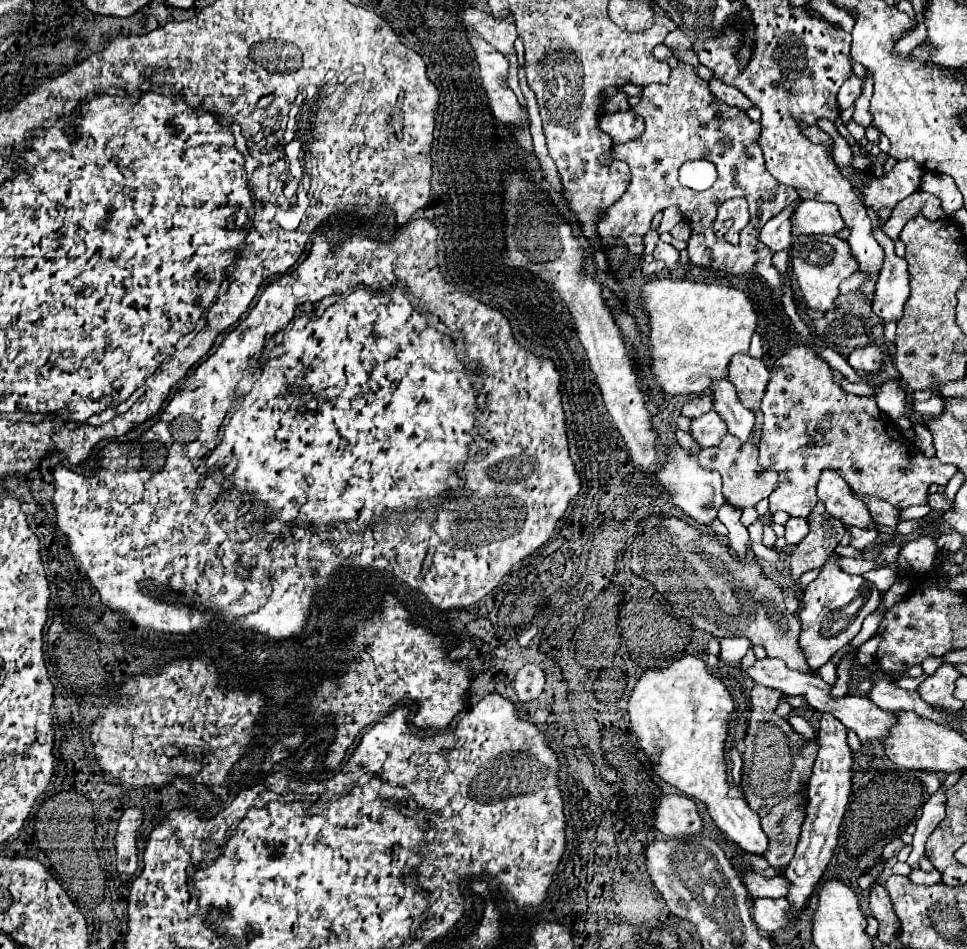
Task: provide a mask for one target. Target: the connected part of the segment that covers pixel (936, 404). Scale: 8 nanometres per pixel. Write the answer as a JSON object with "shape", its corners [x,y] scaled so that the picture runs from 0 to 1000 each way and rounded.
{"shape":[[[968,416],[968,418],[960,420],[960,423],[953,423],[953,425],[949,425],[949,423],[943,425],[943,433],[951,435],[956,439],[968,439],[968,437],[972,437],[974,429],[976,429],[976,418],[972,418],[972,416]]]}

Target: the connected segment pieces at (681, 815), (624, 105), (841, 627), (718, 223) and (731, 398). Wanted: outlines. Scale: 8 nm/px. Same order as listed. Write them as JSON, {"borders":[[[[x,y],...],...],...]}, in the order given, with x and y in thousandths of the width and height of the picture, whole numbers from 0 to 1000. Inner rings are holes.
{"borders":[[[[685,838],[676,855],[676,871],[693,884],[726,880],[720,846],[709,838]]],[[[629,94],[625,98],[625,109],[623,109],[623,117],[627,119],[633,119],[633,117],[645,117],[645,115],[651,115],[649,106],[647,106],[647,98],[641,96],[641,94]]],[[[860,585],[852,600],[848,602],[846,610],[840,612],[834,619],[831,625],[831,642],[825,648],[827,650],[827,671],[825,680],[834,692],[834,699],[840,709],[846,709],[846,705],[858,697],[858,692],[871,684],[877,675],[885,671],[885,667],[891,661],[891,654],[906,644],[910,635],[910,623],[906,616],[898,614],[889,606],[877,606],[865,597],[865,585]],[[883,635],[883,640],[881,640]],[[854,659],[854,661],[852,661]]],[[[755,210],[745,216],[738,233],[738,248],[751,256],[763,256],[765,243],[774,237],[776,224],[771,210]]],[[[753,399],[738,401],[736,416],[738,416],[738,431],[751,446],[753,456],[763,460],[765,465],[771,465],[780,450],[780,435],[767,429],[767,425],[761,418],[759,406]]]]}

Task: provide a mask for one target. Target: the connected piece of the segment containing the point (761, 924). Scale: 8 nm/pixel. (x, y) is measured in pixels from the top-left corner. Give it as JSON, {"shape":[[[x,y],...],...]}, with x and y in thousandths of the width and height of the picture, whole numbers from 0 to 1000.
{"shape":[[[780,947],[780,973],[784,979],[798,983],[805,979],[813,979],[821,975],[821,966],[815,966],[815,949],[813,947]]]}

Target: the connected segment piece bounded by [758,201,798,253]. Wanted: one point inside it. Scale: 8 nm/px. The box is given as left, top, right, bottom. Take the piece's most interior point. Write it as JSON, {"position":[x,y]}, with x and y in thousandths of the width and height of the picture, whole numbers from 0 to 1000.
{"position":[802,248]}

